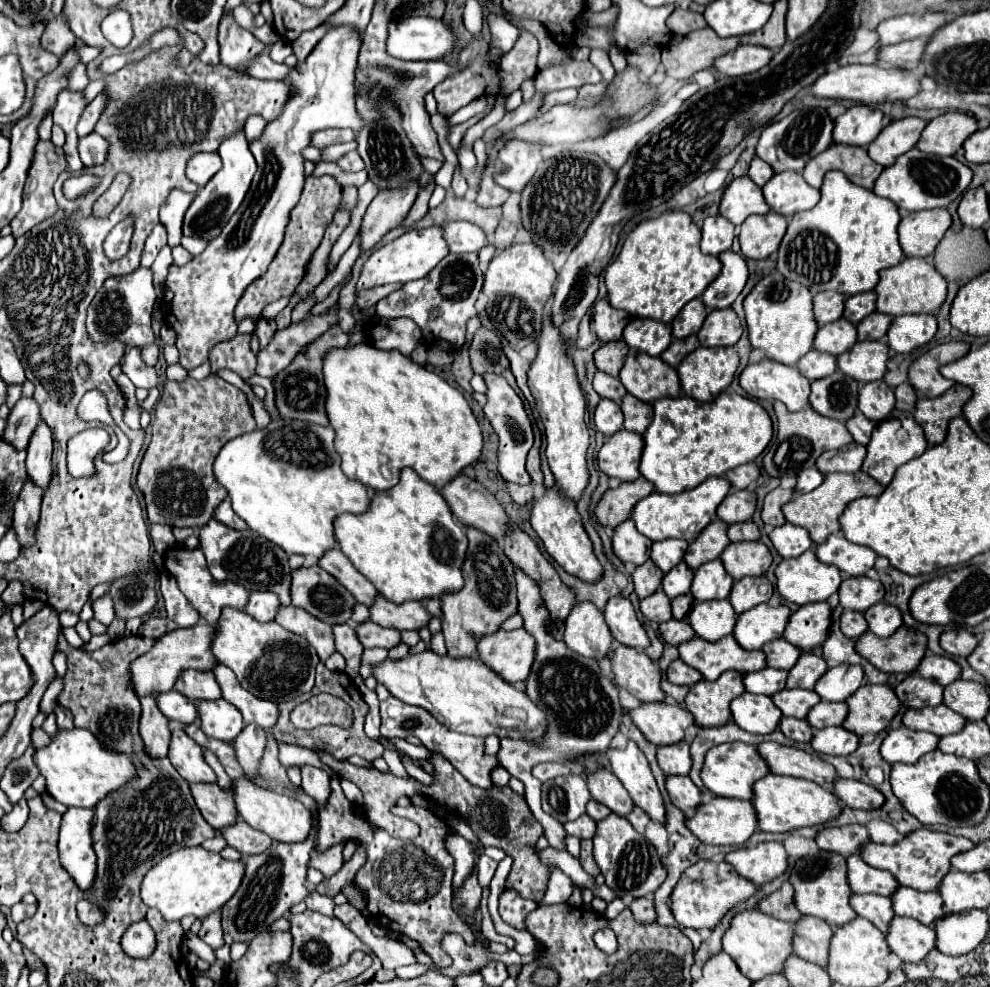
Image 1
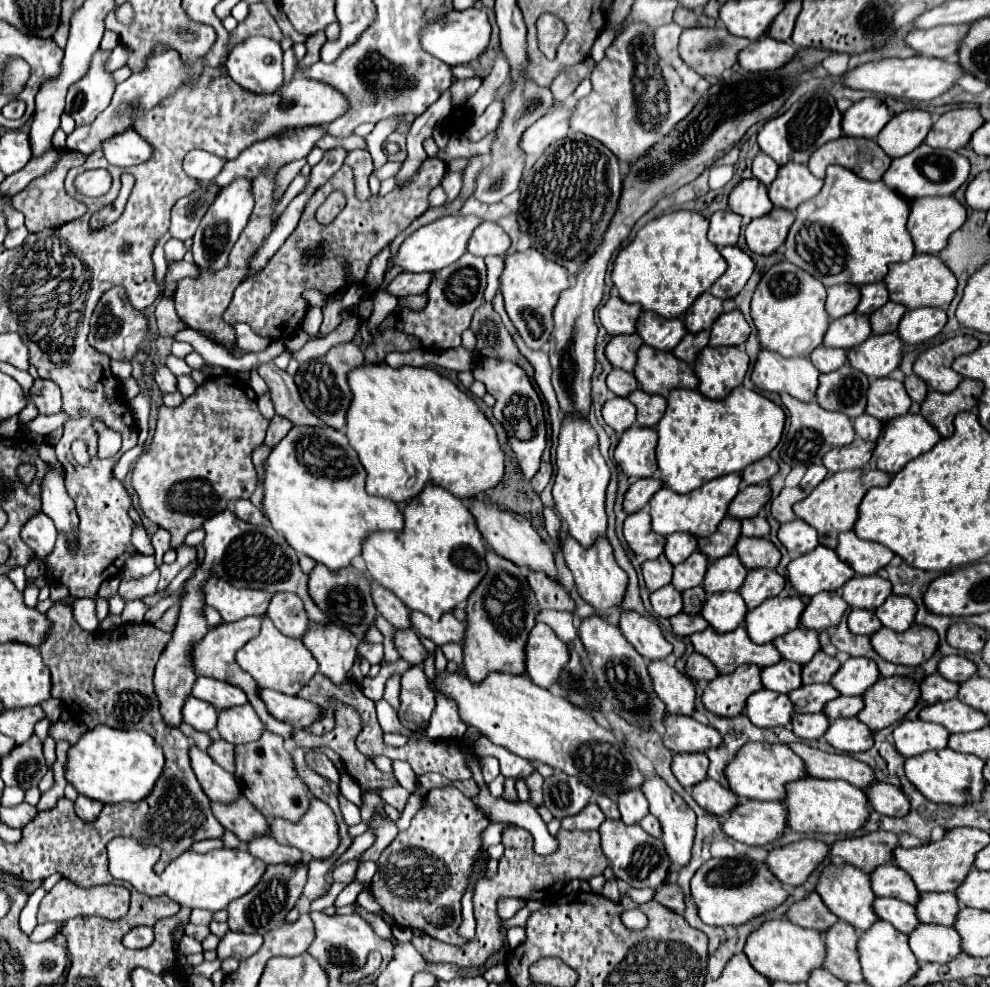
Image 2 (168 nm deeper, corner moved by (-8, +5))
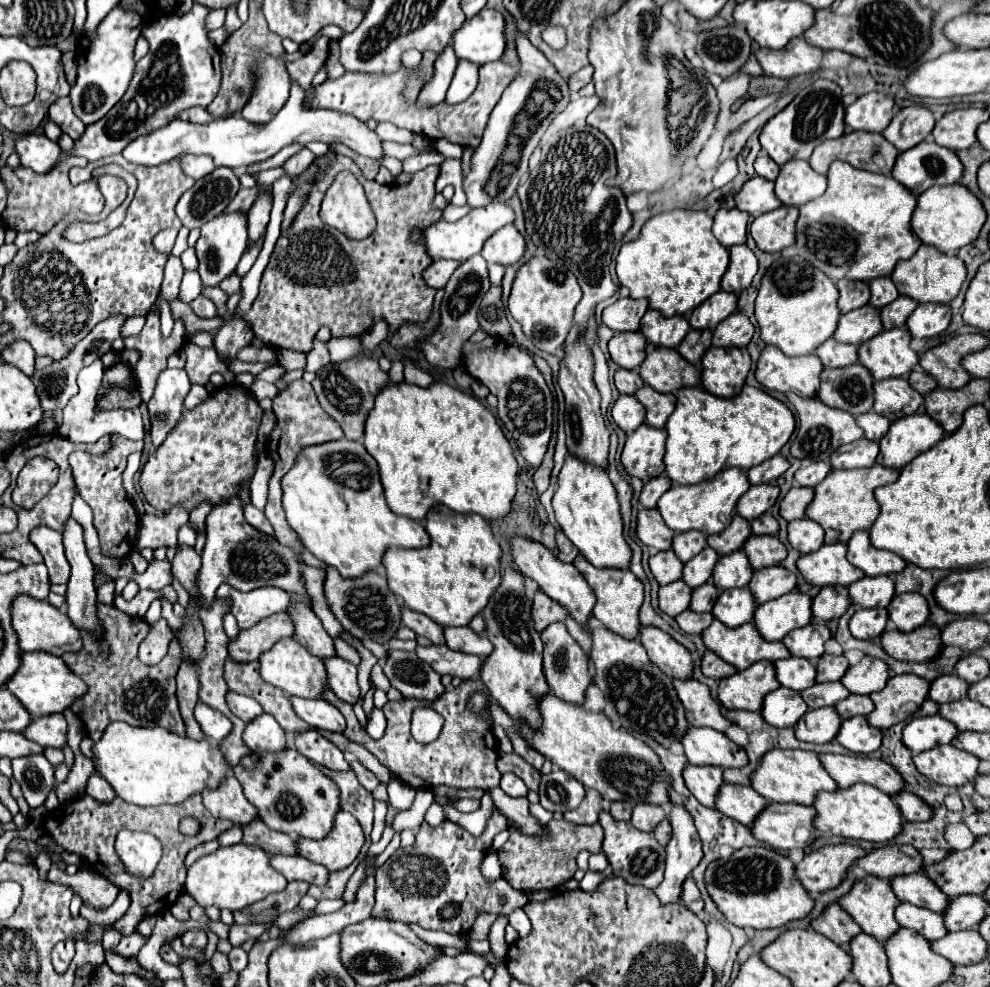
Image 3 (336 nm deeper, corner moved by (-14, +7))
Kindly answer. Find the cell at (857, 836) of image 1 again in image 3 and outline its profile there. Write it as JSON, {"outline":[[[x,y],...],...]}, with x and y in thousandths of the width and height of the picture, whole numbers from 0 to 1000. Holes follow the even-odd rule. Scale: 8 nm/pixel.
{"outline":[[[897,855],[893,859],[885,859],[885,861],[877,863],[865,875],[881,888],[899,890],[899,888],[907,888],[907,886],[929,883],[933,877],[933,871],[931,871],[929,863],[917,855],[913,855],[913,857]]]}

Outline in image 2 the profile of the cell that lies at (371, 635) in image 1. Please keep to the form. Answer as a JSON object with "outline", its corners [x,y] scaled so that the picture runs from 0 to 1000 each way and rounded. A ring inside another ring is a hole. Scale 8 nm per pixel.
{"outline":[[[400,638],[398,652],[400,652],[400,659],[404,661],[404,665],[414,673],[428,673],[428,669],[432,667],[430,657],[422,648],[420,640],[416,640],[416,638],[406,638],[406,640]]]}

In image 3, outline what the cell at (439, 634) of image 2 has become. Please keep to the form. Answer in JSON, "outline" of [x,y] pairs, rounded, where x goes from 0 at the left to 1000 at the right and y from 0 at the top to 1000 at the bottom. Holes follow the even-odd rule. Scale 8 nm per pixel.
{"outline":[[[473,634],[471,636],[446,636],[446,638],[448,638],[451,655],[457,657],[457,659],[481,663],[485,667],[491,667],[497,661],[497,650],[491,644],[485,646]]]}

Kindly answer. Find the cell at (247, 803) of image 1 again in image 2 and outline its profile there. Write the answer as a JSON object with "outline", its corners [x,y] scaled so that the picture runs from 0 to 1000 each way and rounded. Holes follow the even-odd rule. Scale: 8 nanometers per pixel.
{"outline":[[[315,809],[311,825],[307,825],[299,837],[283,829],[275,829],[273,847],[283,855],[297,857],[321,871],[333,869],[343,855],[339,827],[333,817],[321,809]]]}

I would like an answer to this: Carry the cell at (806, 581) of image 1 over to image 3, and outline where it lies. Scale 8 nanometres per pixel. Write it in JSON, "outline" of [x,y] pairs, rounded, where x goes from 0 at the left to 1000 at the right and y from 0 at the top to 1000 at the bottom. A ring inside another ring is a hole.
{"outline":[[[832,551],[820,561],[808,563],[804,569],[812,588],[820,594],[859,594],[873,584],[871,578],[863,575],[855,567],[855,551]]]}

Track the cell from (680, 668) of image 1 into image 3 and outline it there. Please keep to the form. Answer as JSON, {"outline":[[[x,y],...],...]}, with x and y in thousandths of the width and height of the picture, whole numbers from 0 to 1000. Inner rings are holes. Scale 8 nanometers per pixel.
{"outline":[[[713,659],[711,665],[709,665],[709,673],[707,673],[707,679],[711,685],[717,685],[717,687],[733,687],[733,685],[739,685],[743,681],[743,677],[735,671],[731,671],[727,665],[723,665],[719,659]]]}

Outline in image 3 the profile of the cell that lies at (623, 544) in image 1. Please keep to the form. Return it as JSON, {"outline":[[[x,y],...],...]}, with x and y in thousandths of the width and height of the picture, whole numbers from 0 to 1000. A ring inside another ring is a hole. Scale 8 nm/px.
{"outline":[[[646,517],[642,529],[642,541],[646,549],[651,549],[659,557],[677,557],[681,539],[671,531],[667,519],[661,517]]]}

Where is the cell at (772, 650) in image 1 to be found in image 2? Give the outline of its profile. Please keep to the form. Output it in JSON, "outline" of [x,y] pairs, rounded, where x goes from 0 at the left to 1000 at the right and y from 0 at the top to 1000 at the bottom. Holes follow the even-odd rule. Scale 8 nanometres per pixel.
{"outline":[[[804,636],[788,646],[782,648],[782,655],[790,663],[790,667],[814,673],[820,669],[820,665],[828,659],[826,650],[826,640],[824,638],[814,638],[814,636]]]}

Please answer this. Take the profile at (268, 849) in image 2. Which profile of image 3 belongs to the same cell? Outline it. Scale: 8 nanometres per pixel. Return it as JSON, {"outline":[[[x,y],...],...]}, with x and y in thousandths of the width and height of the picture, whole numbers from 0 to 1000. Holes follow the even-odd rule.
{"outline":[[[301,865],[297,867],[273,867],[273,877],[279,879],[283,886],[287,886],[289,892],[307,892],[311,896],[329,896],[331,881],[325,879],[325,875],[317,875]]]}

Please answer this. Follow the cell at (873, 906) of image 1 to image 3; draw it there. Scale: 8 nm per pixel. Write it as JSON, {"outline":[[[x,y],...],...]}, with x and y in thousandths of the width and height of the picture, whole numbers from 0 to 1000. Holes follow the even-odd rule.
{"outline":[[[911,914],[905,920],[905,930],[911,940],[919,940],[923,944],[929,944],[935,952],[947,952],[956,946],[956,938],[952,934],[949,926],[943,926],[935,920],[927,920],[923,916]]]}

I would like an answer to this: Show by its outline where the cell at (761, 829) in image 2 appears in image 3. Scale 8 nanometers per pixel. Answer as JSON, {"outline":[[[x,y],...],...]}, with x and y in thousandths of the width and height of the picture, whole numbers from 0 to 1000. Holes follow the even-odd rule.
{"outline":[[[776,815],[770,821],[770,827],[762,835],[758,835],[758,845],[780,857],[782,861],[800,861],[800,859],[814,859],[824,849],[824,841],[820,837],[820,829],[824,827],[824,821],[820,817],[808,817],[808,815]]]}

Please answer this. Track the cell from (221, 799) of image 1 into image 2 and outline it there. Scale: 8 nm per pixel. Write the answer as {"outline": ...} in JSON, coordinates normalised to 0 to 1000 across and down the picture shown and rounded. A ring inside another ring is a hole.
{"outline":[[[244,806],[242,813],[238,813],[238,817],[214,817],[214,821],[220,833],[228,841],[236,843],[244,855],[273,845],[271,831]]]}

